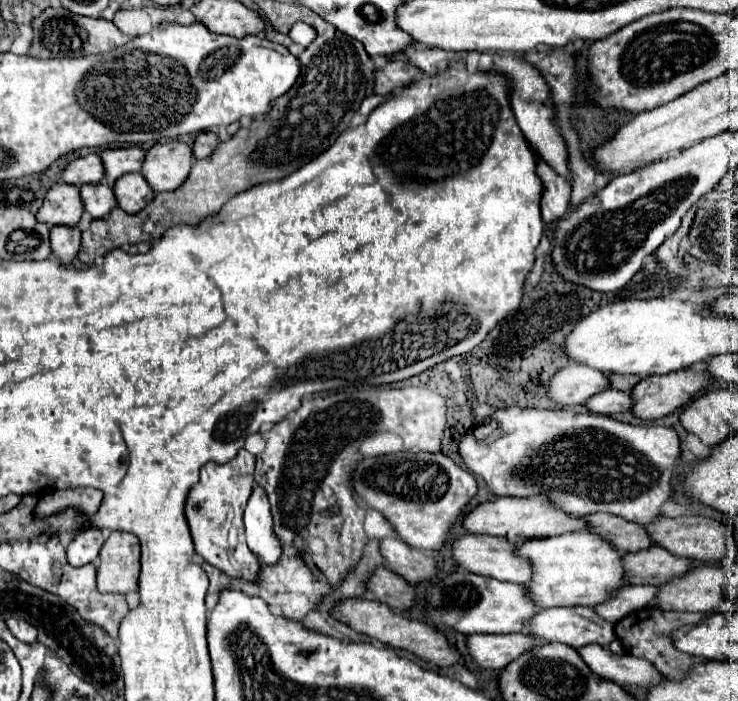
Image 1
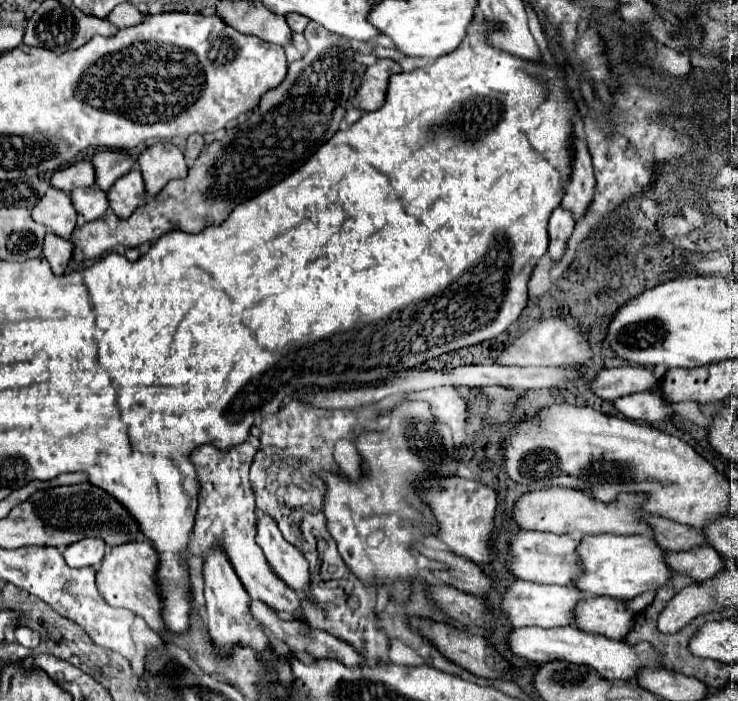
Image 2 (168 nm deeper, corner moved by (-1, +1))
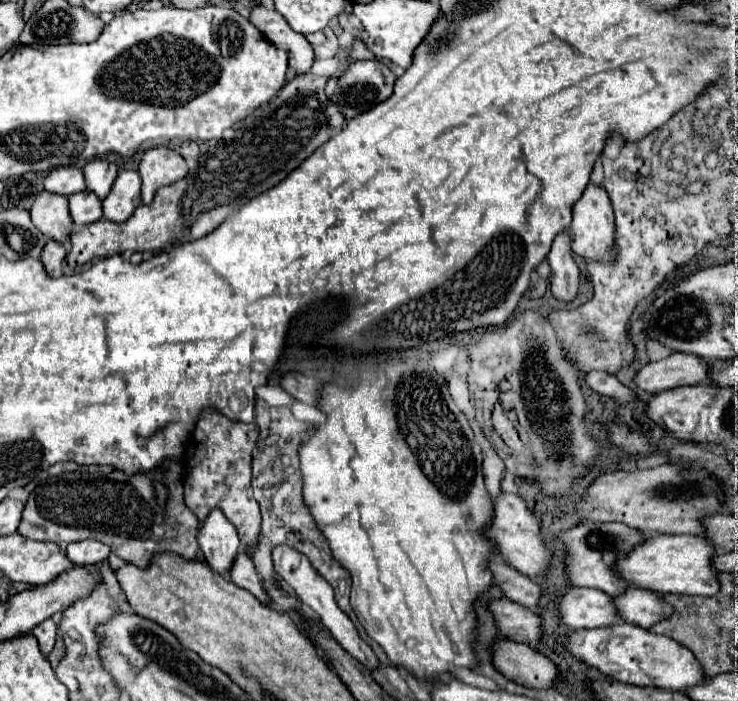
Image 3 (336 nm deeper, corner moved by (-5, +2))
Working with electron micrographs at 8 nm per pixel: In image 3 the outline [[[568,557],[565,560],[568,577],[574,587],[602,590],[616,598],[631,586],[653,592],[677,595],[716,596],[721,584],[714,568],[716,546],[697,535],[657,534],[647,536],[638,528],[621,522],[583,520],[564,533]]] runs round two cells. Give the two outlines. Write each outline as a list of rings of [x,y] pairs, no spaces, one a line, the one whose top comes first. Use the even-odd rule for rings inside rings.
[[[583,520],[563,536],[568,552],[565,564],[570,582],[574,587],[597,588],[615,599],[631,587],[629,581],[614,571],[616,562],[625,558],[638,544],[644,544],[646,538],[646,533],[621,522]]]
[[[657,534],[647,536],[644,544],[638,544],[632,552],[629,552],[625,558],[616,562],[614,571],[629,581],[629,585],[651,590],[653,592],[677,595],[698,595],[704,597],[716,596],[720,591],[721,584],[718,580],[718,572],[714,568],[714,559],[716,556],[716,546],[711,540],[704,536],[697,535],[670,535]]]

